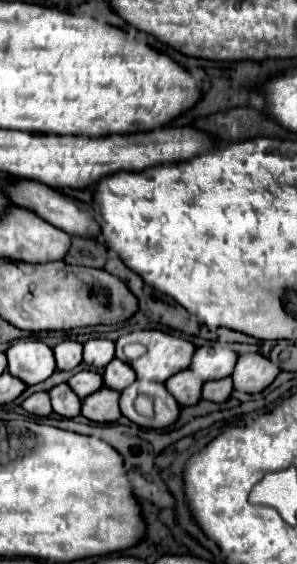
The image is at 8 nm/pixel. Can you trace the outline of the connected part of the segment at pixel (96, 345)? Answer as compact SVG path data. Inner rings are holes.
M94 338L84 344L84 362L88 366L104 368L112 358L114 358L114 342Z

